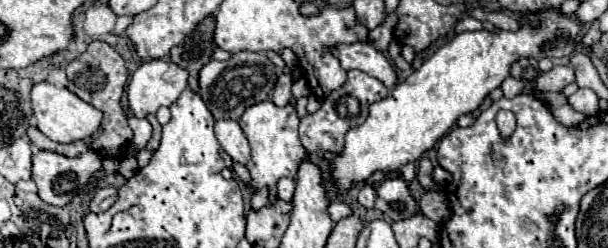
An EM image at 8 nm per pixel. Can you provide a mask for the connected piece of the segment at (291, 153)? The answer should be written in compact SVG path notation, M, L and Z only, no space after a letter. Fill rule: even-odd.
M270 99L256 103L244 111L240 117L240 127L252 147L252 165L246 165L252 175L252 189L270 187L270 201L276 199L276 183L280 177L296 177L298 165L308 157L308 151L302 147L298 137L298 115L296 105L288 103L286 107L276 107Z

